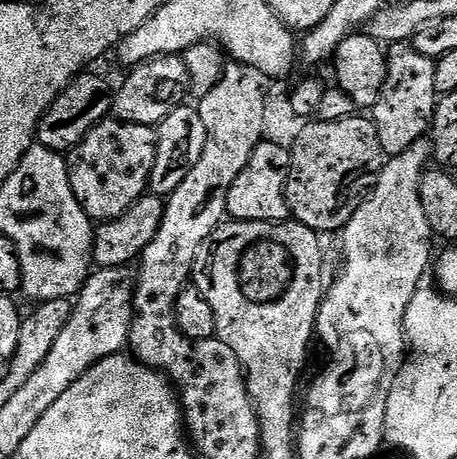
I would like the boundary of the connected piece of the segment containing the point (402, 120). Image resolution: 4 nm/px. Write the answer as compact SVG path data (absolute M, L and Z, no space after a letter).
M411 42L393 43L387 48L388 76L382 85L382 93L375 107L371 108L370 118L378 129L378 141L382 141L385 156L406 153L414 141L429 134L432 118L436 112L438 96L434 89L436 60L418 53Z

